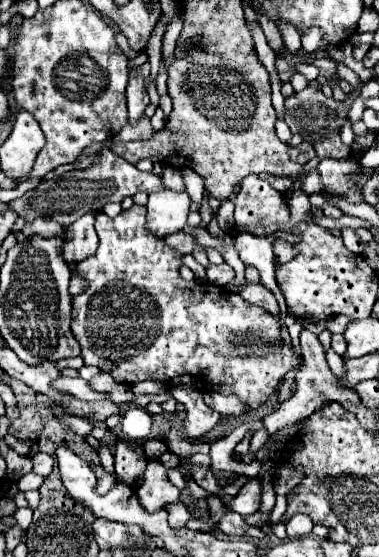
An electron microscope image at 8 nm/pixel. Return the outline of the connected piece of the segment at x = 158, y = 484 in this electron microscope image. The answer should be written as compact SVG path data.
M150 460L144 474L144 482L138 488L140 504L146 510L160 510L168 502L176 502L178 496L180 490L170 482L168 468L158 460Z

